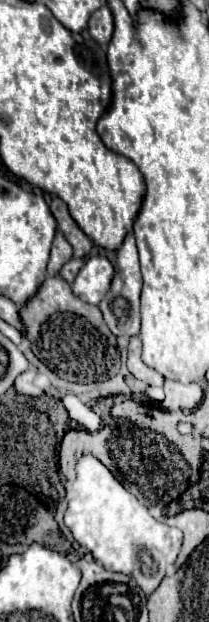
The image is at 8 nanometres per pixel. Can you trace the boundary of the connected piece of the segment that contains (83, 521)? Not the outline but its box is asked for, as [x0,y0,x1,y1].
[64,454,182,594]

